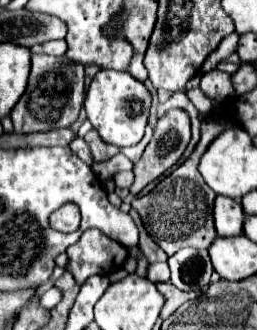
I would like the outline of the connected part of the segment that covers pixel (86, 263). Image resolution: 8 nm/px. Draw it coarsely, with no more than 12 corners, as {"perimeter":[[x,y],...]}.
{"perimeter":[[87,230],[69,246],[67,270],[83,284],[125,264],[117,240]]}

